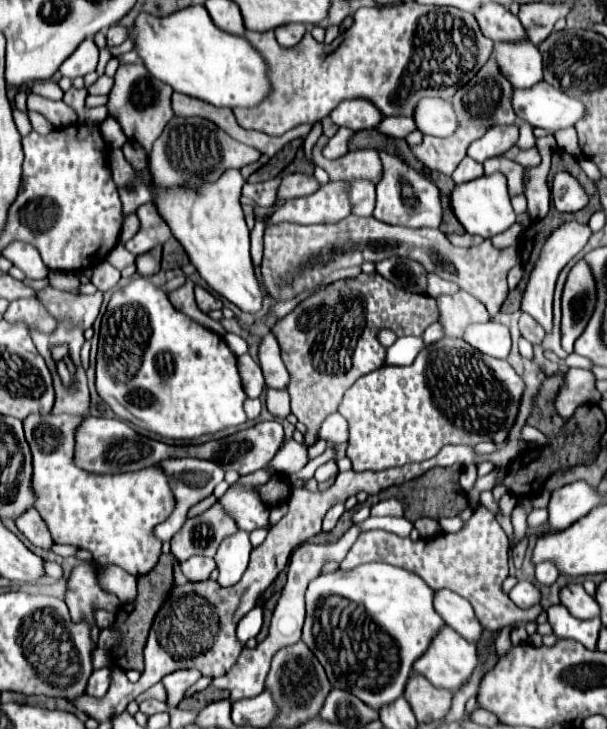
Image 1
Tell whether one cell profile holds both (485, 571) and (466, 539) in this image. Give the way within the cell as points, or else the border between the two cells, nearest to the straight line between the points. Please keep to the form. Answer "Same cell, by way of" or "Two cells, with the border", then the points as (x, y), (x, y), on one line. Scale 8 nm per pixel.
Same cell, by way of (482, 554)

